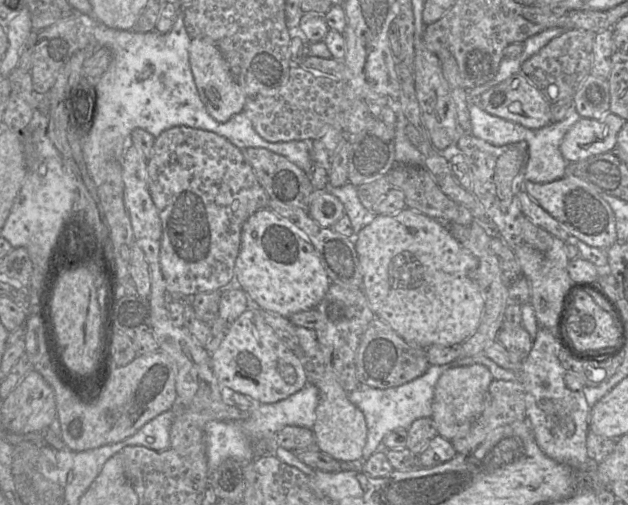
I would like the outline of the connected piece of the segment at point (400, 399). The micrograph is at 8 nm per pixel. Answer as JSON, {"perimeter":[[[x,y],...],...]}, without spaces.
{"perimeter":[[[481,354],[460,358],[445,365],[430,366],[421,377],[398,387],[376,389],[361,386],[357,390],[348,393],[348,399],[363,413],[367,425],[367,437],[362,457],[358,462],[365,462],[372,454],[381,450],[384,438],[392,431],[396,429],[408,429],[419,418],[431,418],[434,389],[439,377],[448,369],[472,365],[486,367],[495,380],[519,381],[519,373],[503,369]]]}

